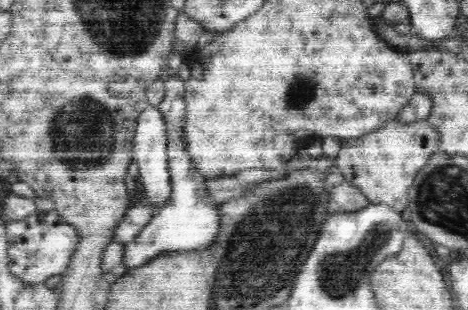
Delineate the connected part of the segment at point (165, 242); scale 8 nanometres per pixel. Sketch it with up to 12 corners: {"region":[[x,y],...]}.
{"region":[[159,78],[172,194],[124,246],[128,270],[161,255],[205,251],[222,233],[187,151],[185,81]]}

